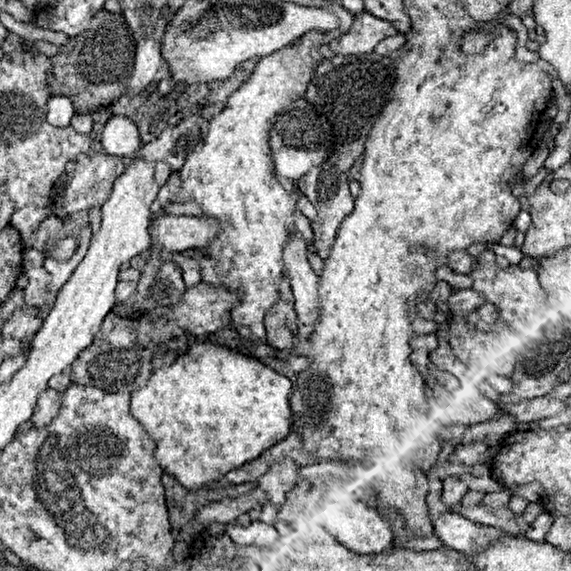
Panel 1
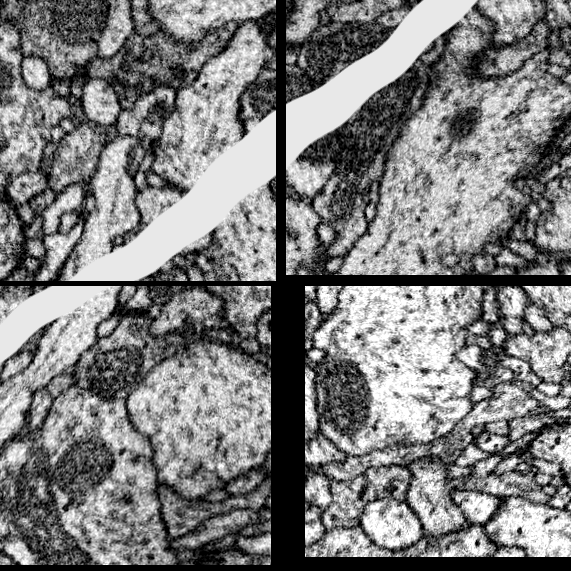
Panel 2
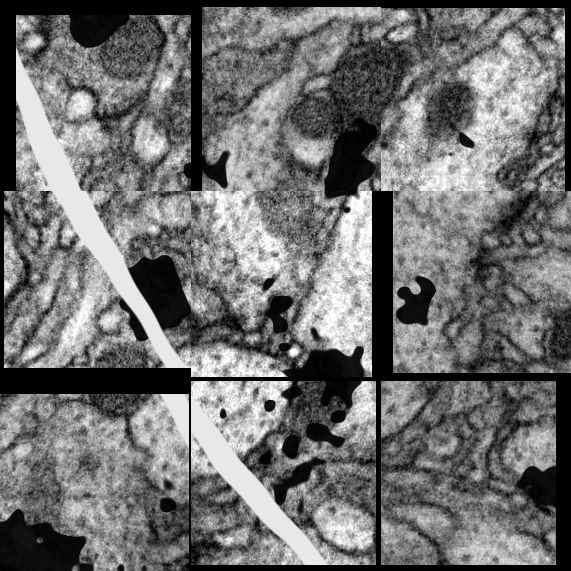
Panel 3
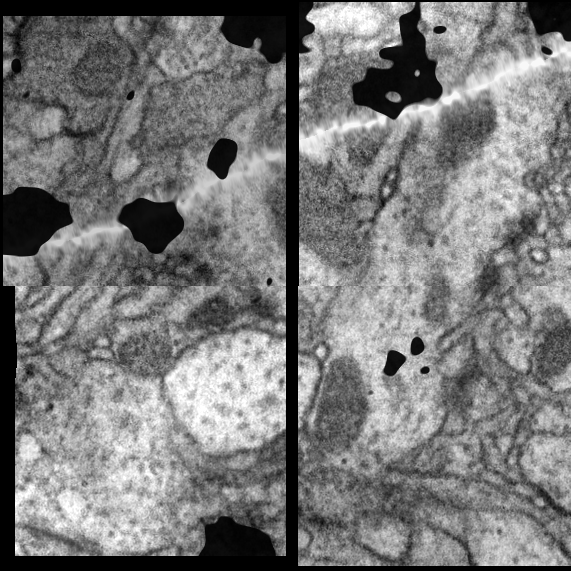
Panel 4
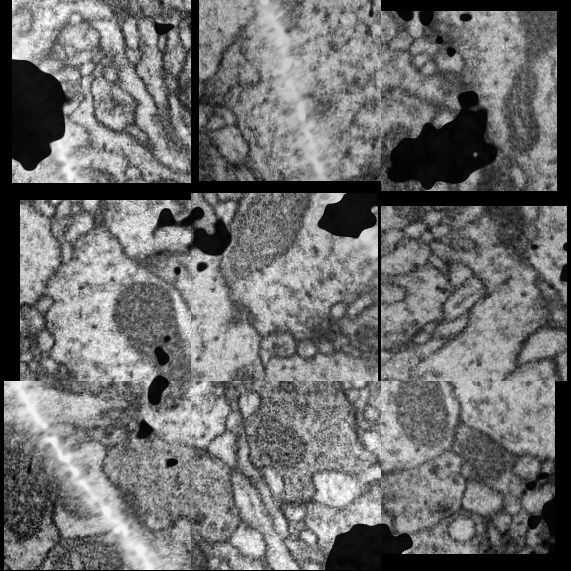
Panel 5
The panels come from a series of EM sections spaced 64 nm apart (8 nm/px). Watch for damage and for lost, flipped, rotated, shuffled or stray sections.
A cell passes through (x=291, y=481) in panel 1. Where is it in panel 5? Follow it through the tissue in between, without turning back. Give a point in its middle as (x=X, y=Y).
(x=479, y=499)

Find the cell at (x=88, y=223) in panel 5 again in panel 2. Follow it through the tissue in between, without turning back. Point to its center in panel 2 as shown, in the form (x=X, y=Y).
(x=557, y=57)

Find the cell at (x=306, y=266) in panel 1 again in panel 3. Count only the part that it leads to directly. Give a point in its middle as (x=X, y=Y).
(x=305, y=267)

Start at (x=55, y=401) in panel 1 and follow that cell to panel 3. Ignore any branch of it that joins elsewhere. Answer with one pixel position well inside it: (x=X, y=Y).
(x=46, y=408)

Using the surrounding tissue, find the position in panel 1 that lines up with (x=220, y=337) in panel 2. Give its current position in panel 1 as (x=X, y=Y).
(x=225, y=342)

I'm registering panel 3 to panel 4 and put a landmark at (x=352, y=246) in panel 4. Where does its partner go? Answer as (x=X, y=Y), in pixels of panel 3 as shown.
(x=322, y=235)

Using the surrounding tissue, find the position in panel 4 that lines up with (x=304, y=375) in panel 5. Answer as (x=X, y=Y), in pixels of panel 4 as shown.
(x=281, y=356)

